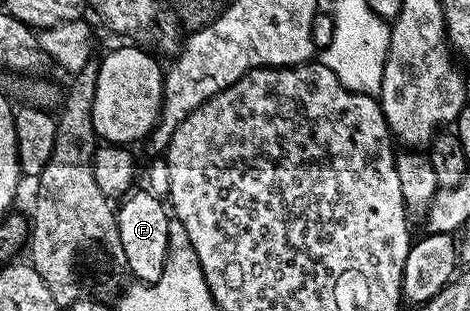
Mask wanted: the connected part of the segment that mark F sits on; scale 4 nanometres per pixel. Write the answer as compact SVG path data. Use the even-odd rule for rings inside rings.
M135 188L121 198L117 206L118 230L120 231L120 247L124 247L126 269L135 282L144 285L155 285L160 279L168 260L170 247L171 214L167 204L150 192L149 188Z

